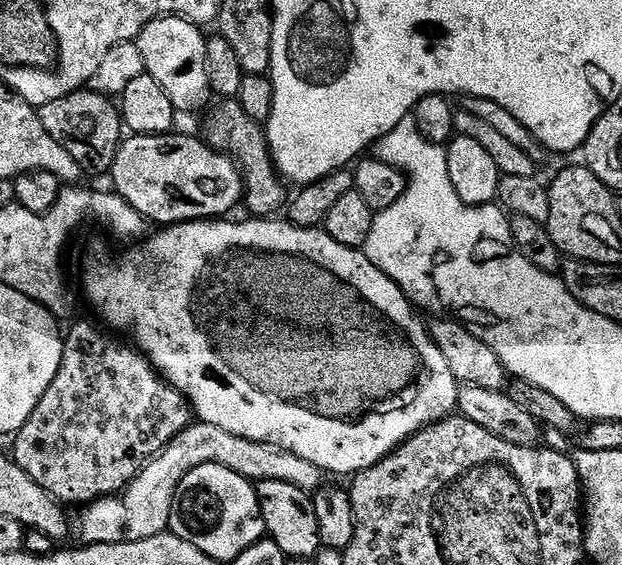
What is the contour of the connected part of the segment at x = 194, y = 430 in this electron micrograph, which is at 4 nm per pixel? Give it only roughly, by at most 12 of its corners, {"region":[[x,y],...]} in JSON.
{"region":[[191,424],[163,452],[164,471],[82,511],[85,544],[165,534],[183,476],[224,465],[256,483],[316,491],[318,466],[219,426]]}

